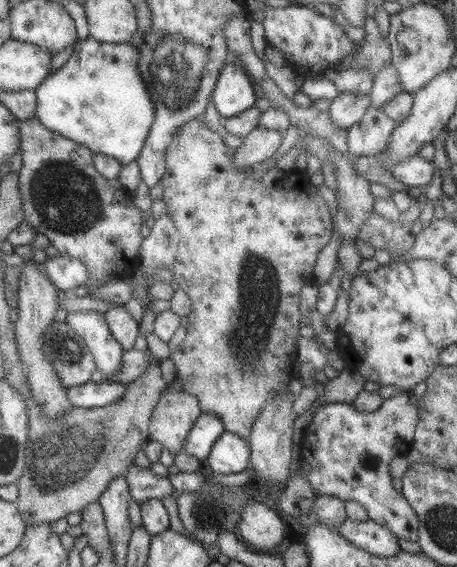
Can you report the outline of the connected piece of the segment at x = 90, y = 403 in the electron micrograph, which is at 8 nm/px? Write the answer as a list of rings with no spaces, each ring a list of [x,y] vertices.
[[[103,380],[100,384],[87,384],[68,388],[68,400],[74,407],[96,408],[120,401],[126,393],[127,386],[115,381]]]

